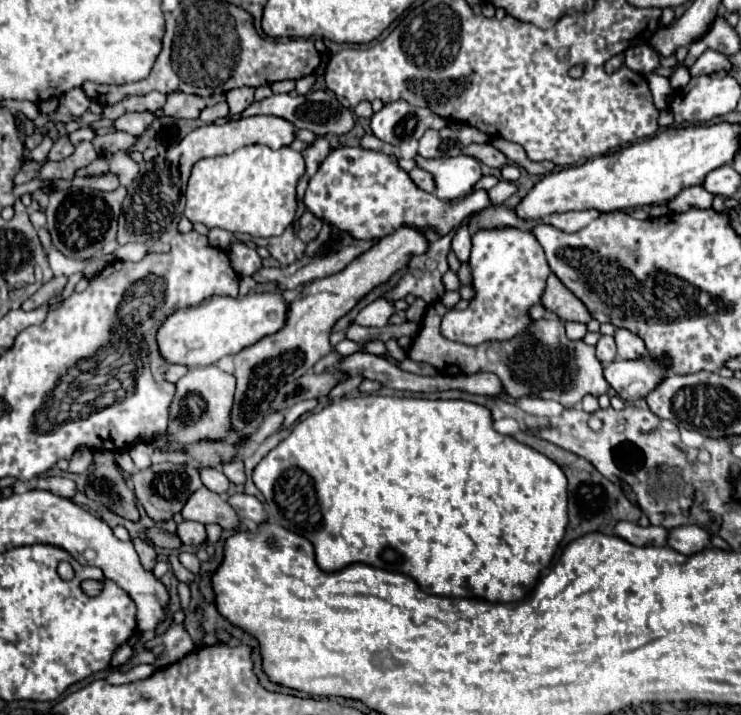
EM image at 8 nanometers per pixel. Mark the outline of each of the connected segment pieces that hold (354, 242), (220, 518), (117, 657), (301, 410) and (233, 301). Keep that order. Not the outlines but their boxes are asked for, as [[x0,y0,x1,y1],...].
[[254,223,374,289],[182,487,240,531],[112,643,132,667],[282,399,318,429],[158,291,288,367]]

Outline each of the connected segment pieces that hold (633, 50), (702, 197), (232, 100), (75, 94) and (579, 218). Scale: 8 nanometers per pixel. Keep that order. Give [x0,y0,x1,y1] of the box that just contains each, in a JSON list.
[[624,45,660,75],[668,185,714,213],[226,87,254,113],[60,87,90,115],[544,209,600,231]]

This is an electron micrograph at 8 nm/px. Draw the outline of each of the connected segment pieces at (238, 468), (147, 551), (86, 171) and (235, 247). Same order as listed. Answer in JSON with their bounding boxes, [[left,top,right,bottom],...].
[[224,461,246,485],[132,537,156,571],[76,159,108,175],[228,241,262,277]]

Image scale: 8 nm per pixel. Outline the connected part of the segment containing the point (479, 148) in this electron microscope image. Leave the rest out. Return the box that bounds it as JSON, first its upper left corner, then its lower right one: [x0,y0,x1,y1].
[464,143,508,167]

